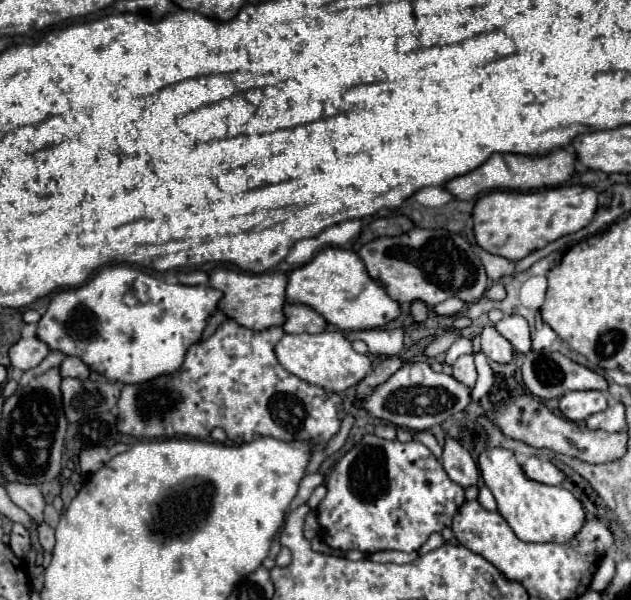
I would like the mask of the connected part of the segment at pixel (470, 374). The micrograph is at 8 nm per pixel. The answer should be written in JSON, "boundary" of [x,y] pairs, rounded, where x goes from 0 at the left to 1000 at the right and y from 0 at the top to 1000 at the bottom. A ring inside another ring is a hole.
{"boundary":[[[750,588],[743,592],[734,592],[721,602],[718,608],[718,628],[724,635],[731,635],[734,642],[753,642],[756,635],[756,615],[753,615],[753,605],[750,605]]]}

